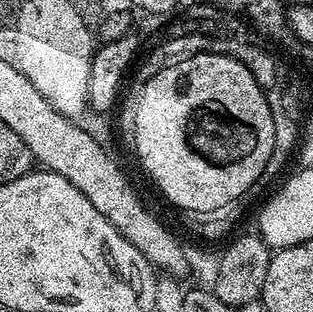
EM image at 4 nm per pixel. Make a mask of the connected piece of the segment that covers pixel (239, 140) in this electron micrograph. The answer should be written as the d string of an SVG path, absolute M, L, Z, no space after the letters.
M207 52L198 54L194 58L186 58L186 62L178 62L150 78L139 89L138 103L136 106L136 126L134 137L136 136L136 156L140 159L142 167L148 171L148 176L154 183L160 187L160 192L173 204L174 207L180 208L181 213L186 212L209 212L218 210L218 206L226 206L234 202L240 196L248 196L250 190L259 181L266 170L266 162L270 162L270 154L274 150L274 118L270 118L270 106L268 105L268 94L265 89L254 82L254 74L242 66L232 56L223 56Z

